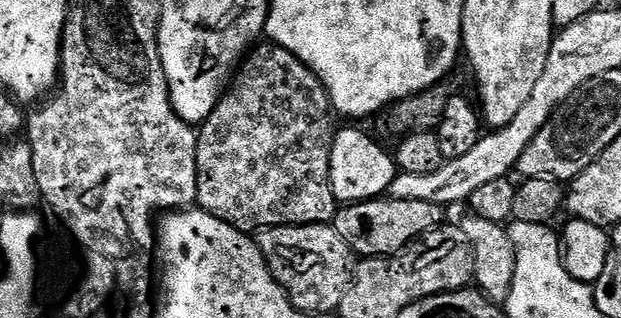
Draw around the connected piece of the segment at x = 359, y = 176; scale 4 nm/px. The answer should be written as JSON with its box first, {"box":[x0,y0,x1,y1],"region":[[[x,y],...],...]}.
{"box":[330,126,398,205],"region":[[[341,126],[332,138],[330,149],[330,189],[334,189],[334,197],[337,204],[347,205],[349,203],[361,203],[367,199],[379,199],[390,189],[390,185],[396,180],[398,168],[395,158],[380,143],[375,143],[364,131],[359,131],[359,126]]]}

